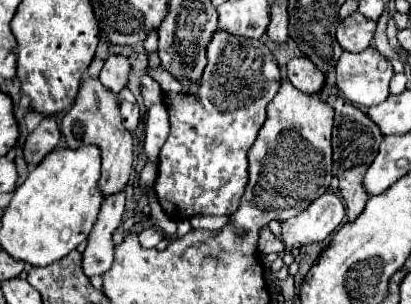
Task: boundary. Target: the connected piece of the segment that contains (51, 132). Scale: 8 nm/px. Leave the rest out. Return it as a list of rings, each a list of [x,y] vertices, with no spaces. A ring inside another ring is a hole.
[[[43,119],[39,127],[27,137],[23,147],[23,157],[29,167],[35,167],[47,153],[51,153],[61,139],[61,131],[55,119]]]

